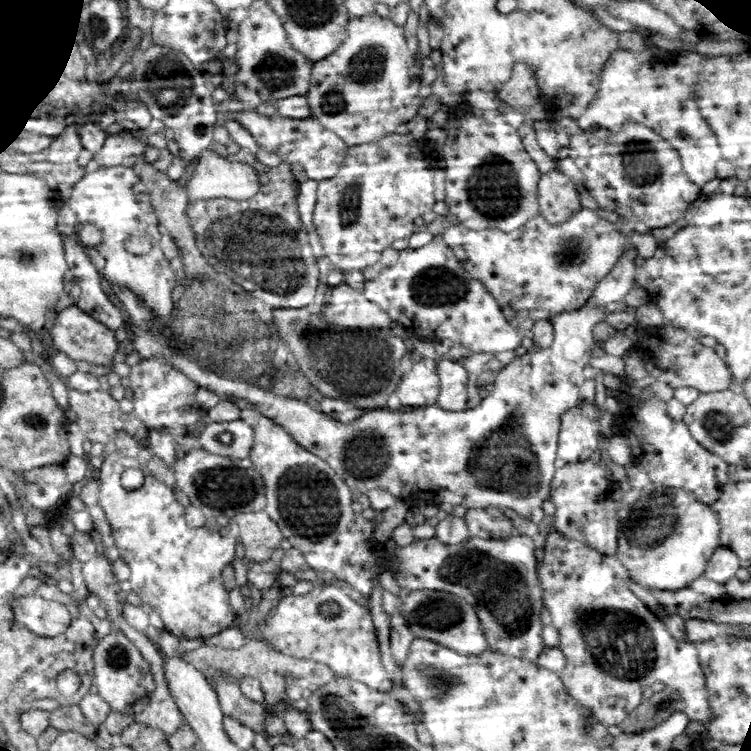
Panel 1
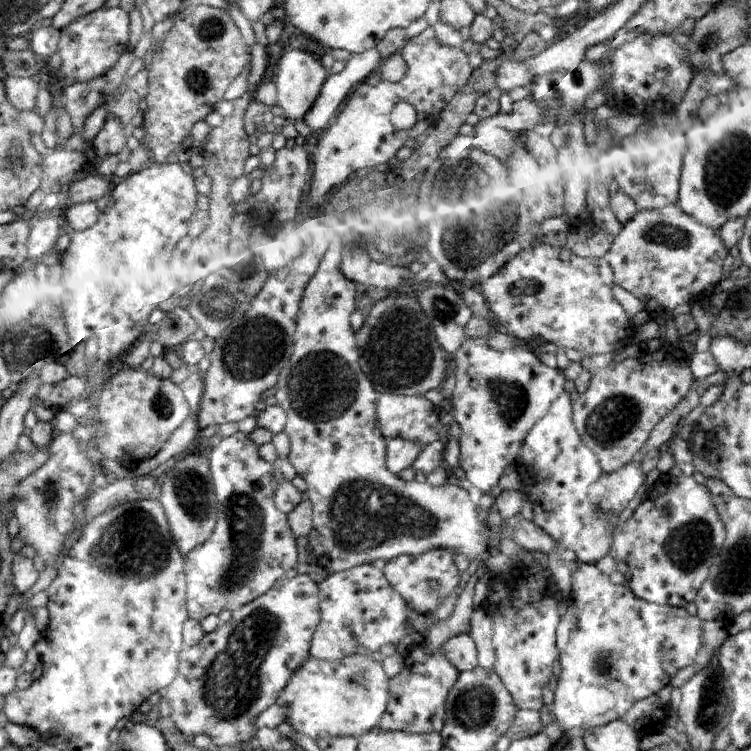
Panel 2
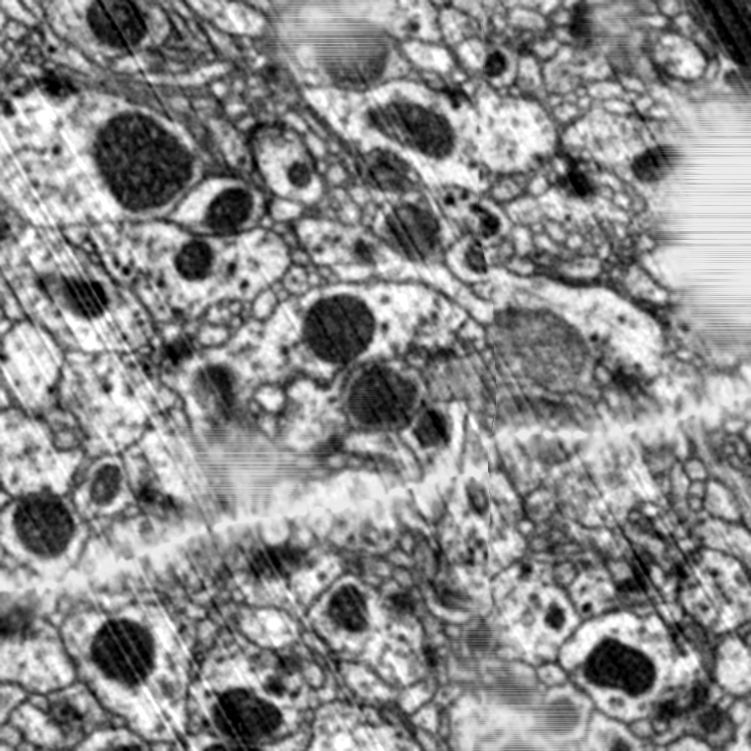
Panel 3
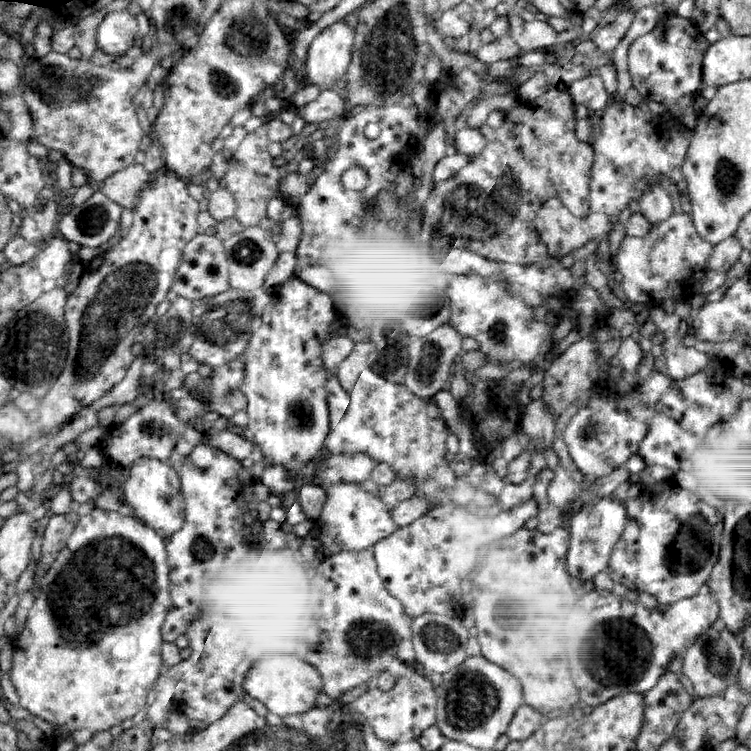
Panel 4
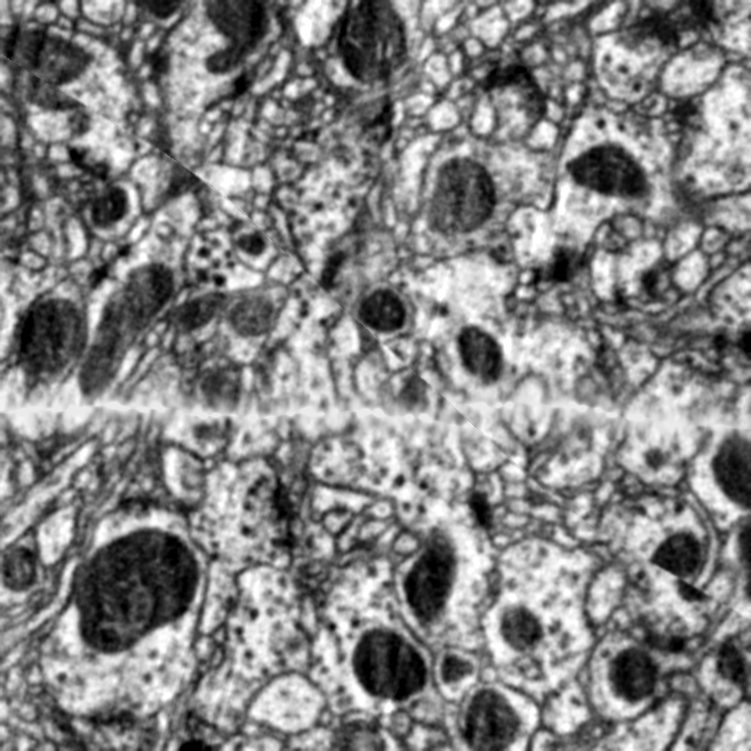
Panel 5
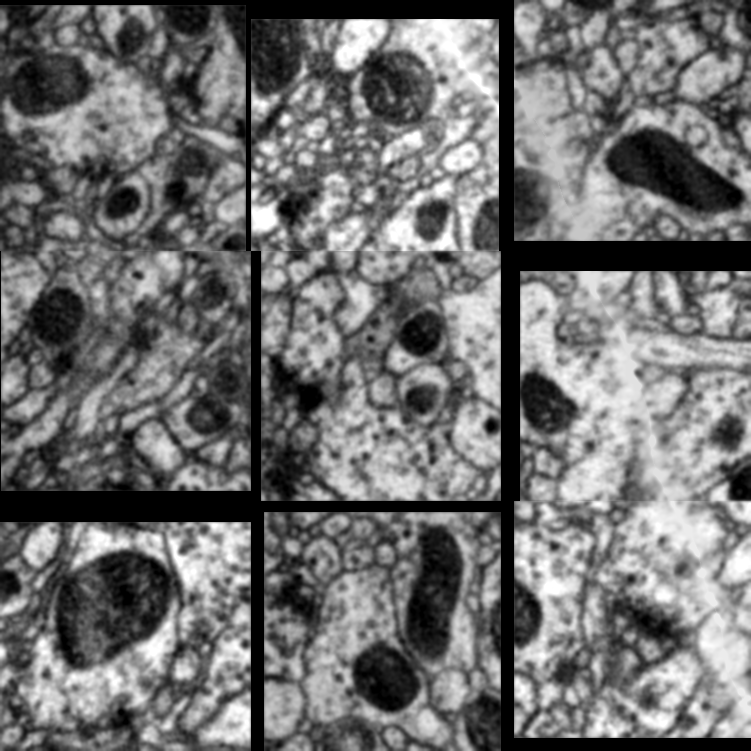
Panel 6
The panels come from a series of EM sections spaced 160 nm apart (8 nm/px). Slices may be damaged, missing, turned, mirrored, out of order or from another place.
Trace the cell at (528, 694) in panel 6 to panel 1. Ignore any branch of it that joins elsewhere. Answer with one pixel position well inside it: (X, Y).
(725, 423)

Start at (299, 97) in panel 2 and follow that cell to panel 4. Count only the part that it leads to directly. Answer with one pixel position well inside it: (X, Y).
(328, 60)

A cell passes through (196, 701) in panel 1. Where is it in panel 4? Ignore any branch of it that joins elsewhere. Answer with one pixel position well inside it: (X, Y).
(56, 256)

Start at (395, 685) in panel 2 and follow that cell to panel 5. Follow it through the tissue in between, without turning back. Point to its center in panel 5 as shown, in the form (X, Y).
(421, 738)

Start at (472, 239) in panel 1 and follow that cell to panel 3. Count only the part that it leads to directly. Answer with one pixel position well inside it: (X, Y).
(288, 580)

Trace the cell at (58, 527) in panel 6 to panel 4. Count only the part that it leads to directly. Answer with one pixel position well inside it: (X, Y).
(14, 543)

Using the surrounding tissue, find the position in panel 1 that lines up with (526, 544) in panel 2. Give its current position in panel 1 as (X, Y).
(588, 316)

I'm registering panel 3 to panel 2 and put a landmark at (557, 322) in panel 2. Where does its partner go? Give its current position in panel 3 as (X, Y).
(449, 545)

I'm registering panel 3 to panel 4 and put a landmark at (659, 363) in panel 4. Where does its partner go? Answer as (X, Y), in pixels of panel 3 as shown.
(419, 663)

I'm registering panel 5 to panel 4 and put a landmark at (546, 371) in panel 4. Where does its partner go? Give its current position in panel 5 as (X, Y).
(512, 377)

